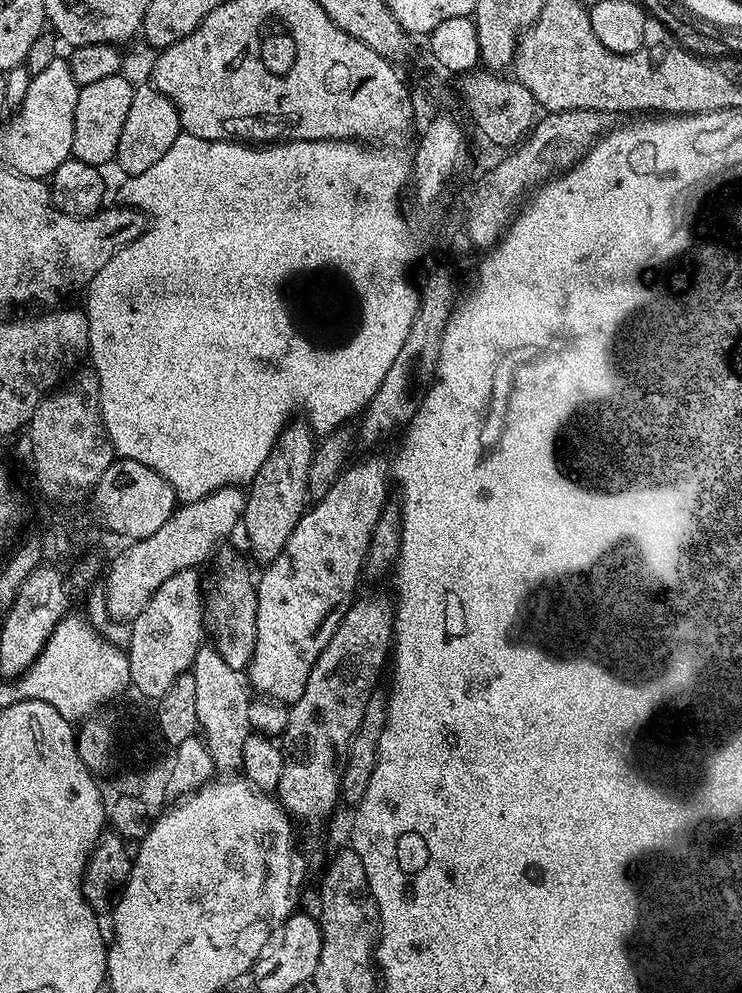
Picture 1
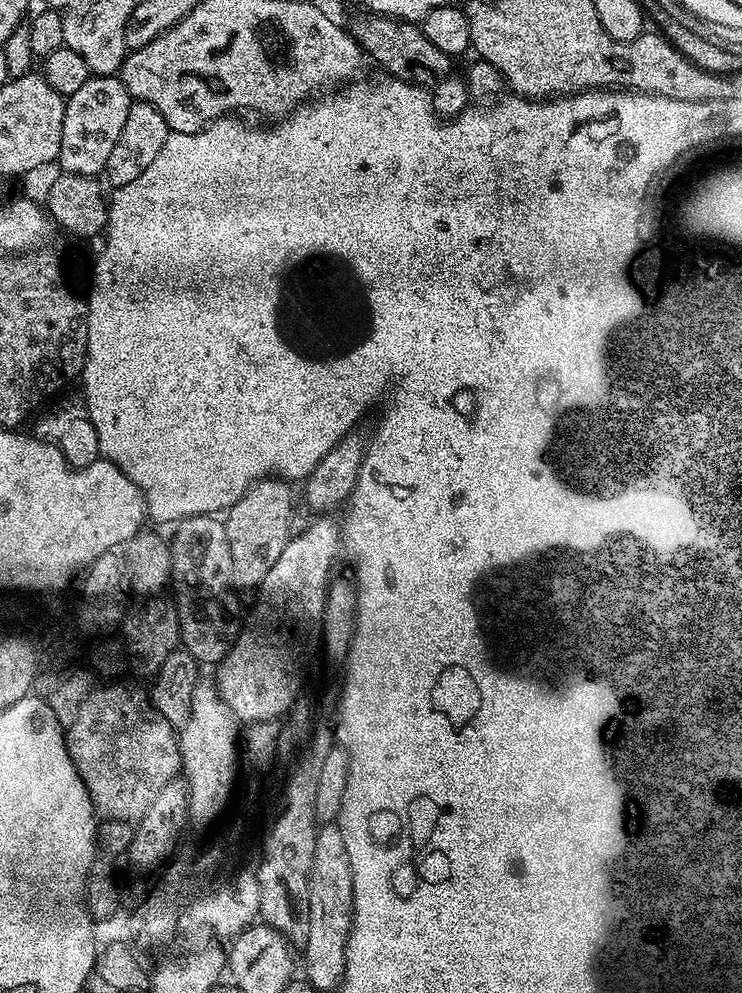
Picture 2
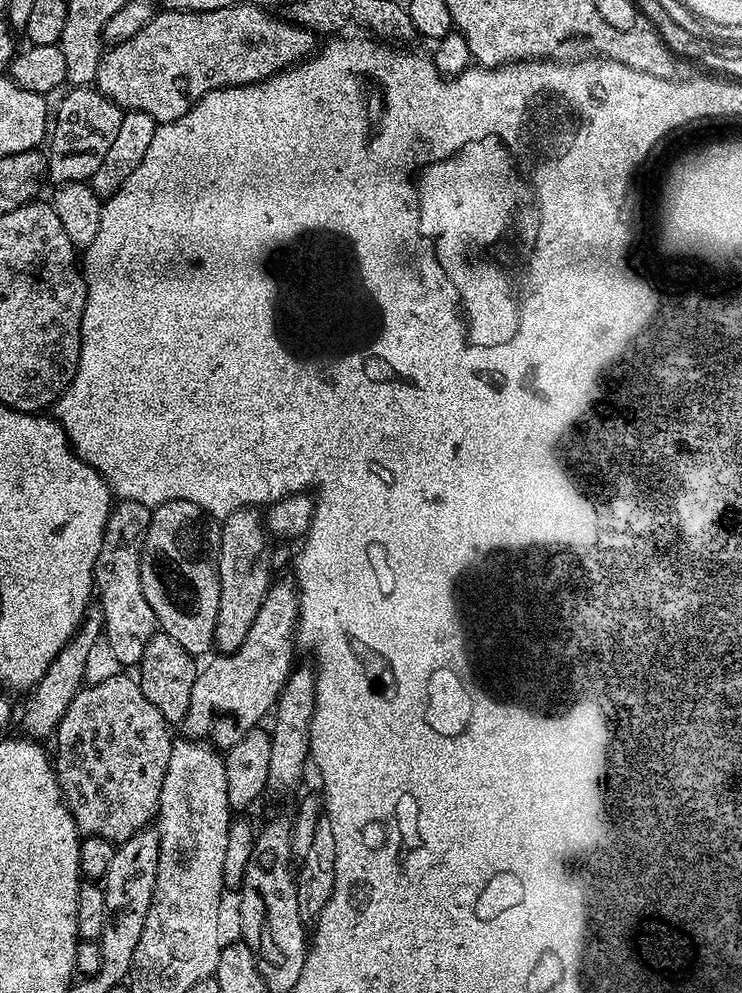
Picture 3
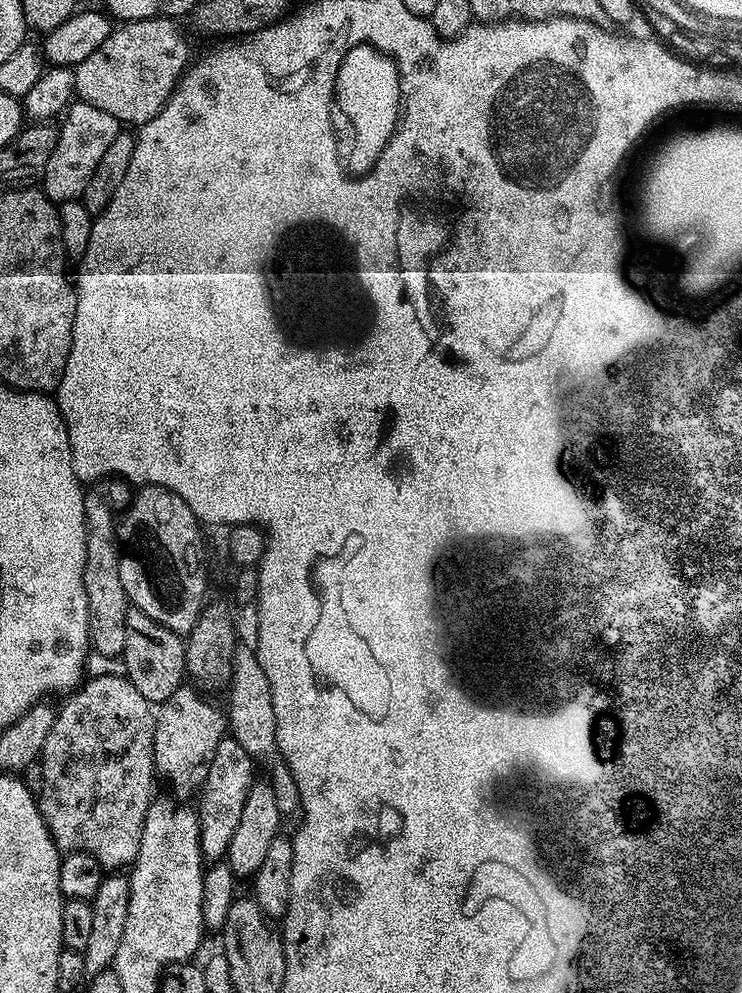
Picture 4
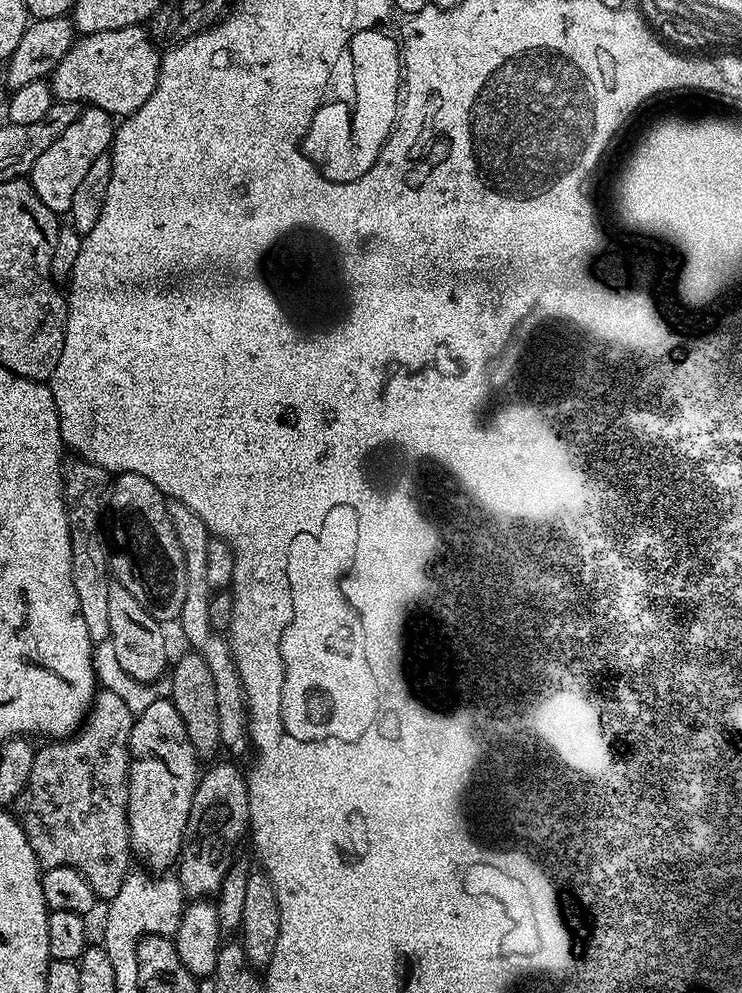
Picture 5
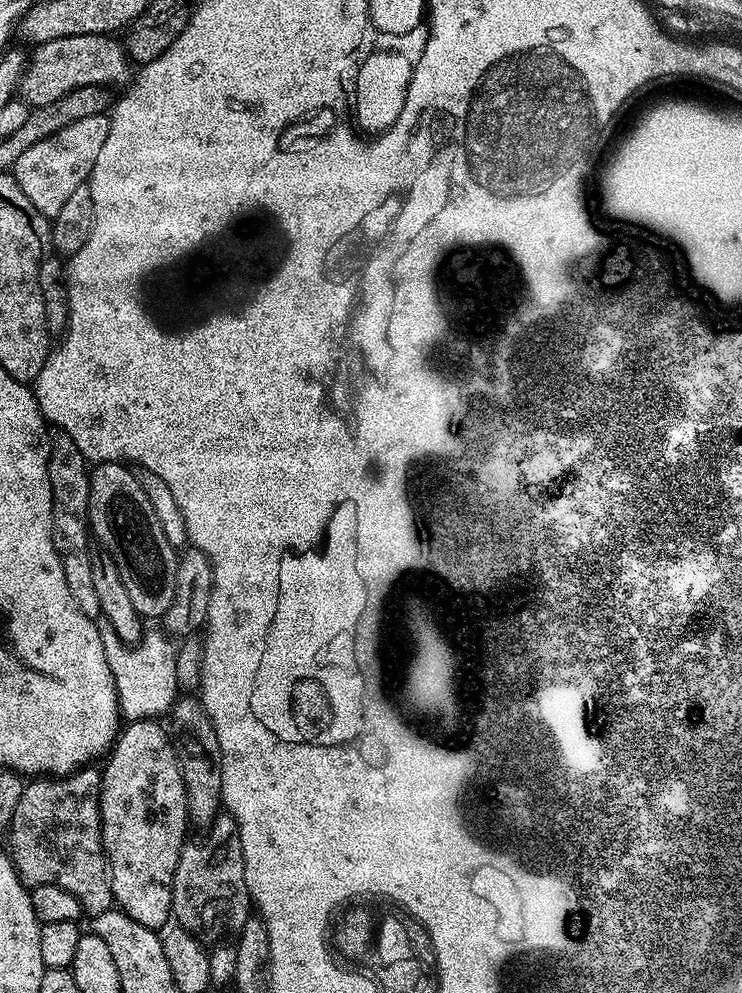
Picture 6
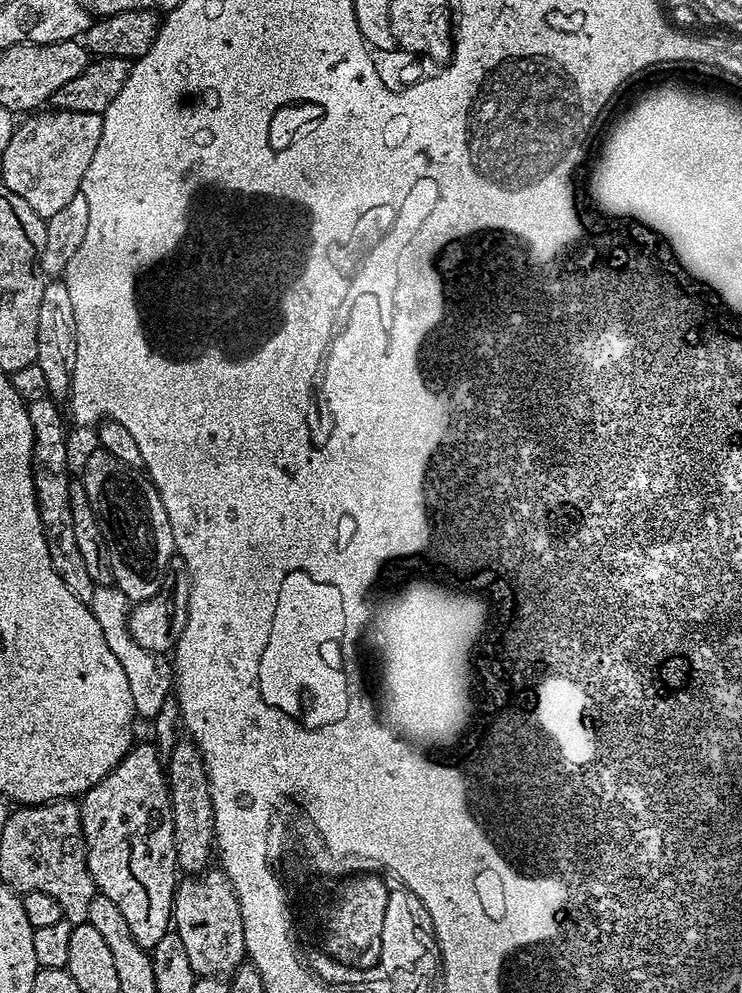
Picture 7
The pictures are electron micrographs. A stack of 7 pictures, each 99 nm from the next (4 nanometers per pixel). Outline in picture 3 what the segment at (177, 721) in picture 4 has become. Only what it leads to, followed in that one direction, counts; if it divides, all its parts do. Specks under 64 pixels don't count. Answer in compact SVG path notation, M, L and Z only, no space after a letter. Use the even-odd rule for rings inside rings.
M279 580L269 587L268 597L262 602L242 646L230 654L213 655L207 661L209 664L197 671L189 710L182 721L185 737L227 750L275 709L280 691L294 669L292 644L300 615L295 583Z

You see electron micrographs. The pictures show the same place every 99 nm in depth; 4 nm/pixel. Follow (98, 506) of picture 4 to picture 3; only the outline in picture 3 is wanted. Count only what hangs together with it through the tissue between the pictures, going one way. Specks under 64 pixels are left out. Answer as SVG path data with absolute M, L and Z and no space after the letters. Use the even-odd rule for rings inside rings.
M121 499L113 507L104 531L102 550L98 550L94 592L98 606L104 615L103 639L108 641L109 650L122 666L135 665L140 657L140 644L135 638L145 639L155 625L155 616L142 594L140 578L140 549L144 532L152 517L152 509L137 500Z

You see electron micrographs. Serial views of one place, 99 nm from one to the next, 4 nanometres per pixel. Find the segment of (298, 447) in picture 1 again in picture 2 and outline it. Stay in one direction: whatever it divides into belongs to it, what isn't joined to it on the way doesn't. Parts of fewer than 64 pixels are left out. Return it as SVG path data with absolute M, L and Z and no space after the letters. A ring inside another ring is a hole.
M283 478L255 480L246 494L242 494L242 498L227 509L223 522L230 542L230 554L234 558L232 582L237 589L259 589L266 574L270 574L270 566L278 562L278 554L286 550L292 539L292 488L293 485Z

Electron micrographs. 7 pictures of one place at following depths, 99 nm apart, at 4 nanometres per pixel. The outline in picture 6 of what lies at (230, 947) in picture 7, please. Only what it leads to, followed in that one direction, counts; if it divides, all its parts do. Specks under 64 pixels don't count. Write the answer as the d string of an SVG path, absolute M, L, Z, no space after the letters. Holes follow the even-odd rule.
M217 814L201 832L201 836L185 839L180 851L172 883L172 916L180 919L179 927L201 937L220 936L223 932L239 934L254 905L246 886L238 828L232 816Z

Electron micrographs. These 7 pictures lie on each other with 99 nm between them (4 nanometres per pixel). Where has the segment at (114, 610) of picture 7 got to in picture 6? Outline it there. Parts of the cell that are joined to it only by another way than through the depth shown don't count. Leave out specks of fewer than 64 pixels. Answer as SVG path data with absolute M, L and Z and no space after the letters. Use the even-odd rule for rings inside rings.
M101 621L98 627L111 676L114 678L121 715L130 722L156 720L167 715L178 698L178 691L176 692L178 660L172 644L174 642L160 631L161 633L147 633L139 644L125 645L109 622Z

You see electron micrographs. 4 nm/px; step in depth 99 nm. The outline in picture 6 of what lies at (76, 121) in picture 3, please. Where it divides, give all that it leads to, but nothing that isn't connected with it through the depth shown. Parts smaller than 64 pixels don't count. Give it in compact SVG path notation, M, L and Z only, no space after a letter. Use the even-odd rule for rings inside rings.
M102 115L94 118L81 118L79 122L70 122L70 126L58 130L53 136L34 142L19 155L16 164L12 165L10 175L18 182L18 186L22 186L22 194L26 194L26 198L30 198L30 202L34 202L34 206L44 216L56 217L58 210L62 210L62 206L66 206L66 201L74 195L74 190L78 190L78 186L87 184L88 176L94 170L94 162L98 162L102 142L106 142L108 121L109 117Z

